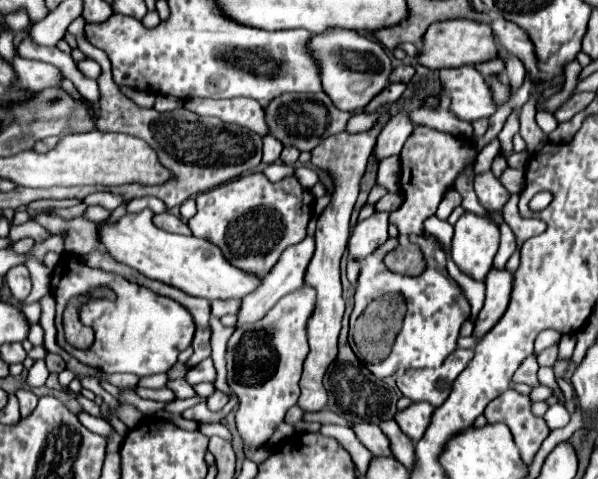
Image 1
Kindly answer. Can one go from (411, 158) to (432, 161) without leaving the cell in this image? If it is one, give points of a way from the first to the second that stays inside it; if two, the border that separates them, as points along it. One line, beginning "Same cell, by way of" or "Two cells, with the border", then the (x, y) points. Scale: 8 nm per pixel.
Same cell, by way of (422, 166)

